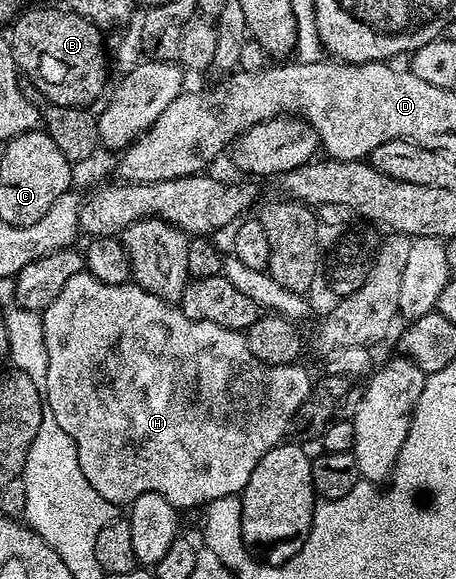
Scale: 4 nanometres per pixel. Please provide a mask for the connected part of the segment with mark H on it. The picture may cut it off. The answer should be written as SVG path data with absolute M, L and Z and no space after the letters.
M83 269L76 273L76 277L64 281L64 289L60 289L55 299L46 304L41 316L44 345L48 351L47 375L44 380L45 406L49 415L64 429L64 433L72 437L80 469L84 469L88 485L92 485L92 489L96 489L96 493L100 493L100 497L104 497L111 505L130 505L134 499L146 493L160 494L177 509L198 506L201 508L216 498L237 496L248 485L248 477L252 477L252 469L256 469L260 457L264 457L268 449L278 446L287 438L296 409L304 405L304 397L308 397L310 392L312 375L309 375L302 365L268 365L252 357L252 349L248 349L248 341L243 332L224 329L212 321L190 319L183 313L181 306L148 293L133 281L120 285L104 285L104 281L96 281L96 277Z

